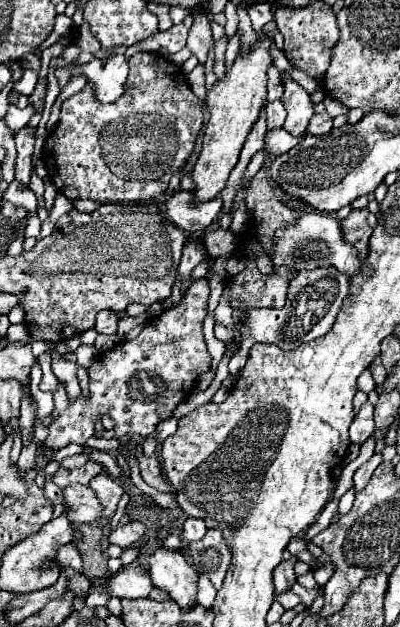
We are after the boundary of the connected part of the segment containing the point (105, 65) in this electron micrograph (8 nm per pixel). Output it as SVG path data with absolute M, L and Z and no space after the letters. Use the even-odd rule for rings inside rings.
M109 55L105 61L93 57L87 65L77 67L71 75L83 73L87 81L95 85L95 95L101 103L113 103L121 97L125 79L127 79L127 57L125 55Z

